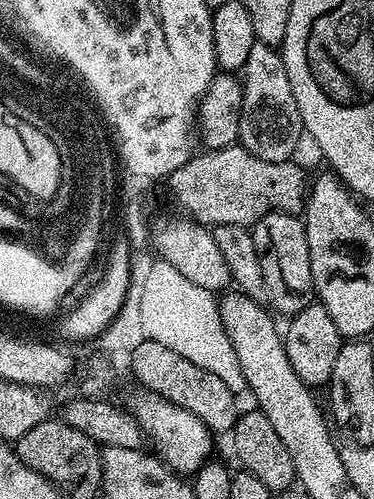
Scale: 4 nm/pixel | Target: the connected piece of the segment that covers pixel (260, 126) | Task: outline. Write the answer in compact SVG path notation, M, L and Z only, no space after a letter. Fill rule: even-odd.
M259 40L255 42L243 70L243 84L237 136L239 145L260 159L290 160L303 138L305 124L295 99L295 91L291 87L291 79L285 70L284 56L274 46Z

